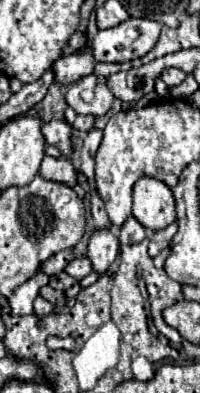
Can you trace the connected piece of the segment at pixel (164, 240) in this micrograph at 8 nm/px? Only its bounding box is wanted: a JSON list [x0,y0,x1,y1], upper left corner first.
[150,223,178,257]

